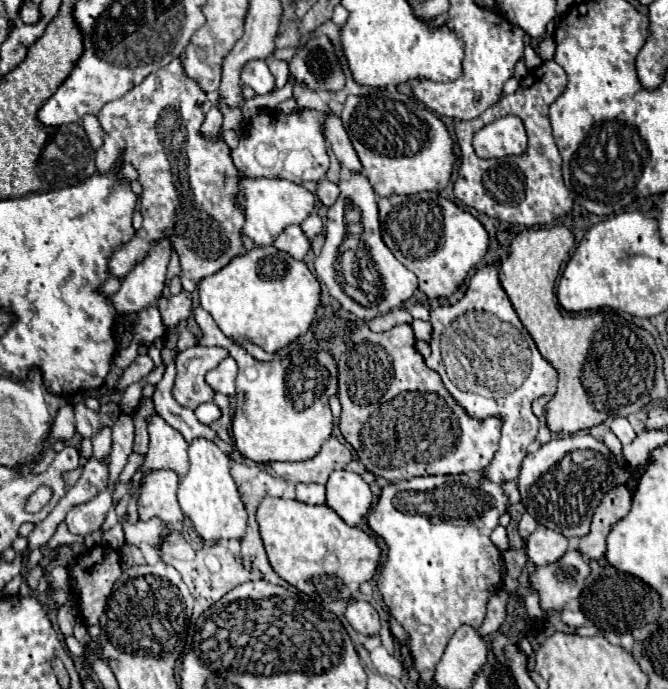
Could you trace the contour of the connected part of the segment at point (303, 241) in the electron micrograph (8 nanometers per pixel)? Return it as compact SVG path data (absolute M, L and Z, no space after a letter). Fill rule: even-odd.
M288 226L278 236L274 246L284 250L284 252L288 252L290 256L296 256L296 260L302 260L306 256L306 252L310 250L310 240L306 238L306 234L302 232L300 226Z

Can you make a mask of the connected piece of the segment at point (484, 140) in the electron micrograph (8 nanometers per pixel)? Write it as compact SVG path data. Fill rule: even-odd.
M504 116L484 126L474 136L474 150L480 158L512 156L526 150L524 124L516 116Z

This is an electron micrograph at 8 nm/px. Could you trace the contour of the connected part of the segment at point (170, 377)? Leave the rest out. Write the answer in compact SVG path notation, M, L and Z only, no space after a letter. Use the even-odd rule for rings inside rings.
M170 362L166 366L164 378L158 382L156 392L152 396L152 400L156 404L156 414L160 418L164 418L172 428L182 432L186 442L192 442L196 438L206 438L206 440L212 440L212 442L220 444L222 440L218 438L218 434L210 426L200 424L190 408L184 408L174 400L174 396L172 396L174 378L176 378L176 366L174 366L174 362Z

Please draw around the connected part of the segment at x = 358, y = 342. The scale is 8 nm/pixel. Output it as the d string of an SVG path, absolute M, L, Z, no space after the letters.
M400 324L380 334L372 332L368 326L356 326L346 340L346 352L338 360L338 372L338 398L342 404L340 432L356 450L358 460L376 476L398 482L414 476L484 472L494 458L502 428L500 416L476 420L466 414L444 388L440 376L424 364L424 358L416 350L416 336L410 324Z

